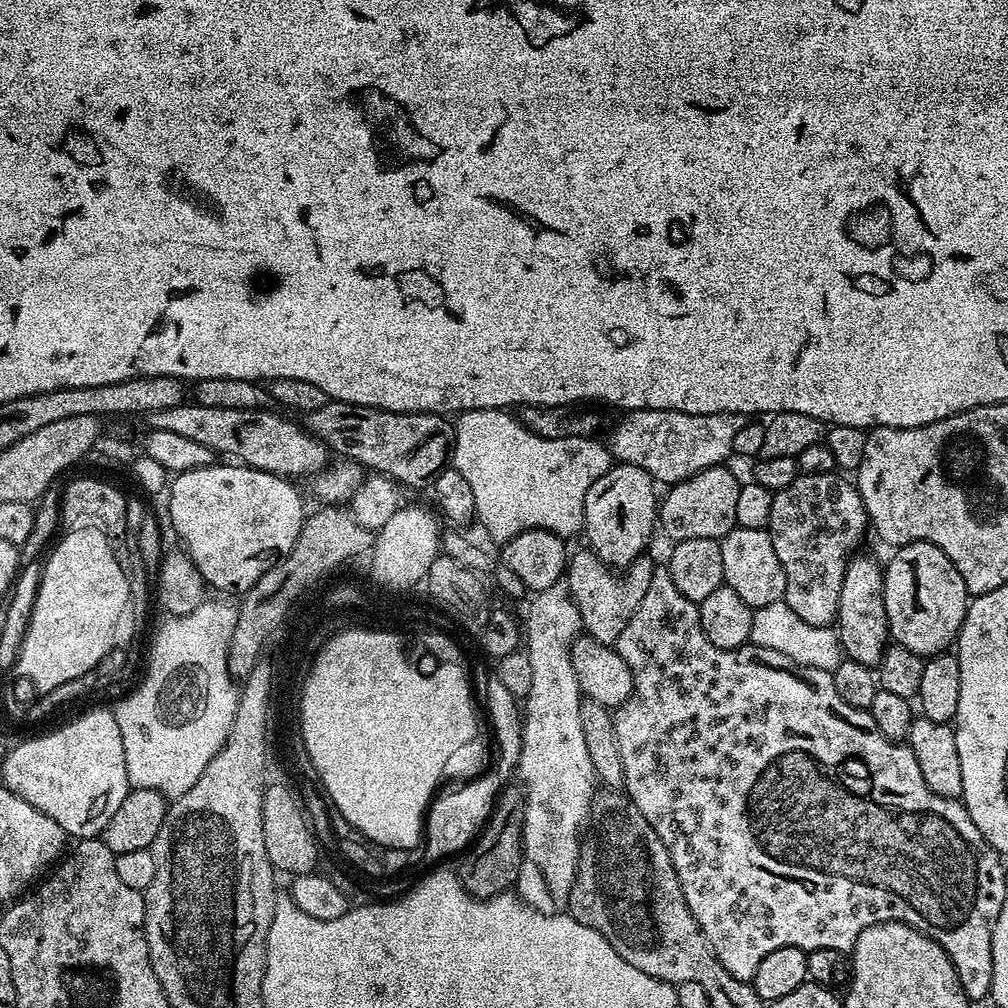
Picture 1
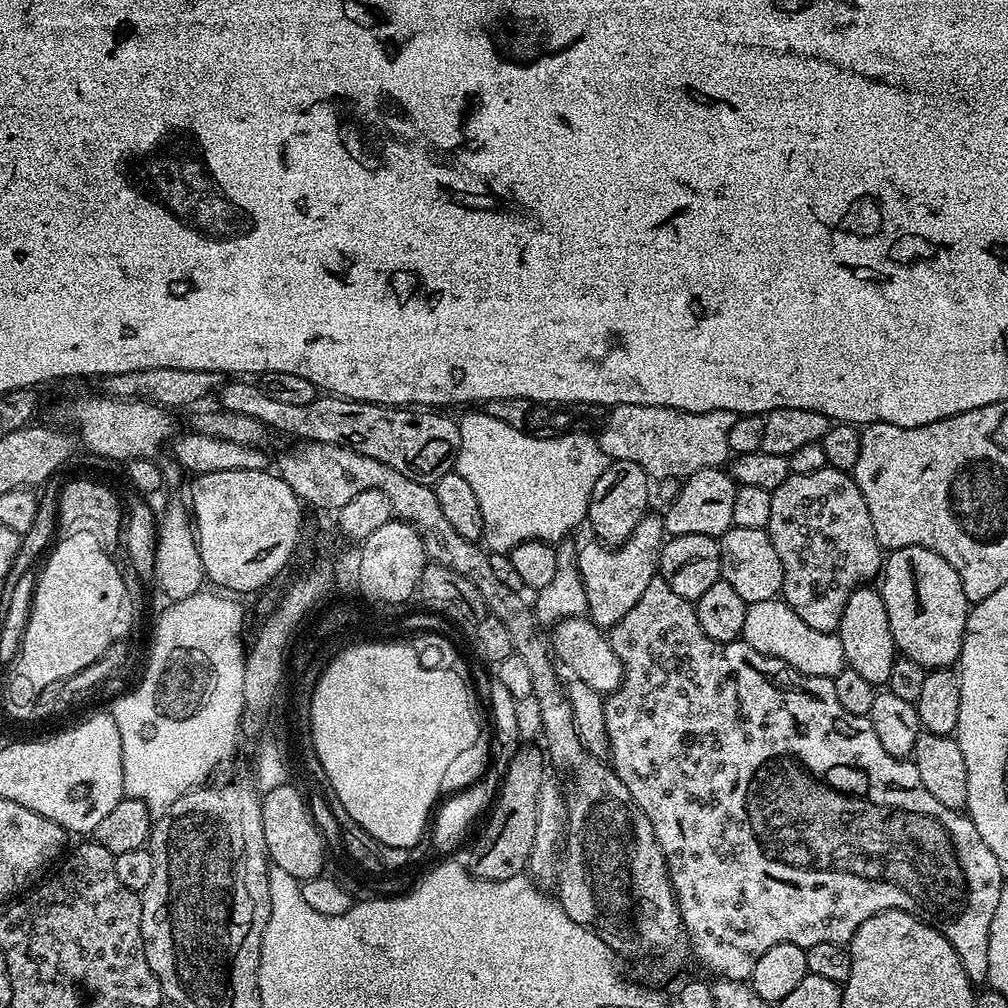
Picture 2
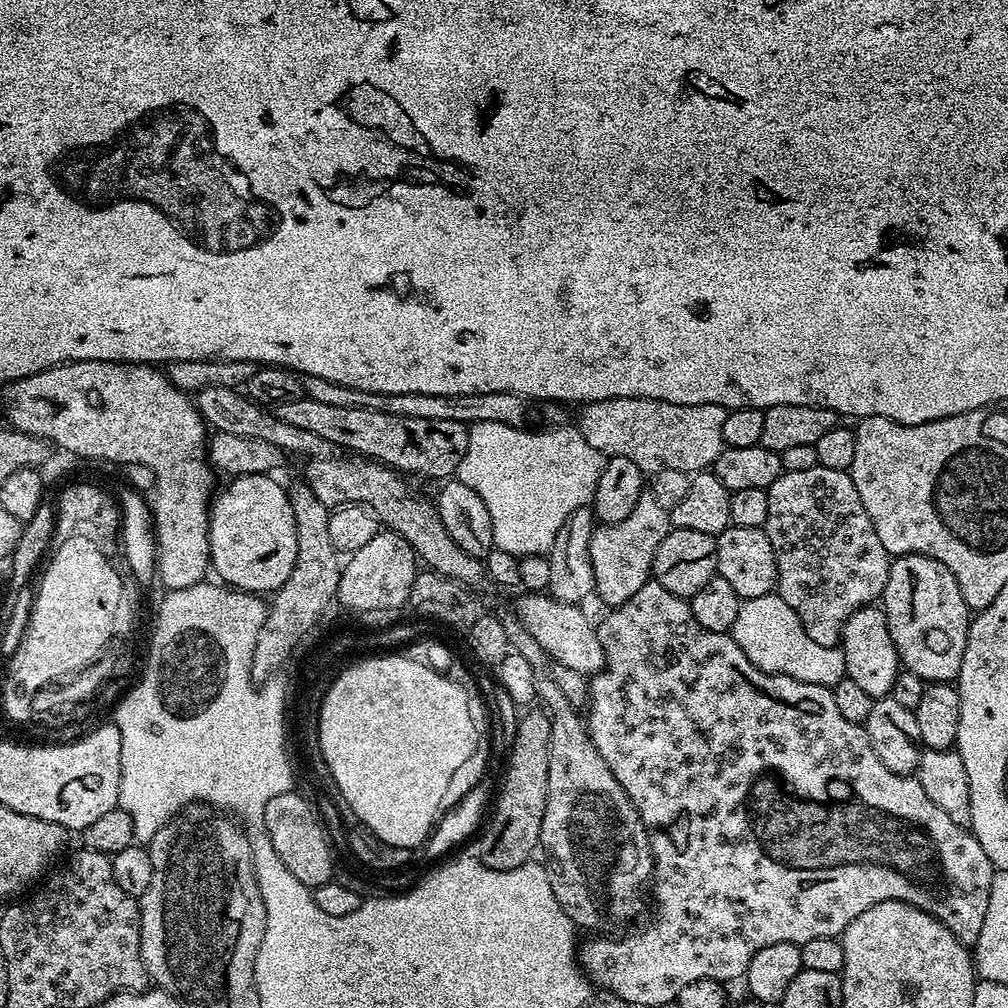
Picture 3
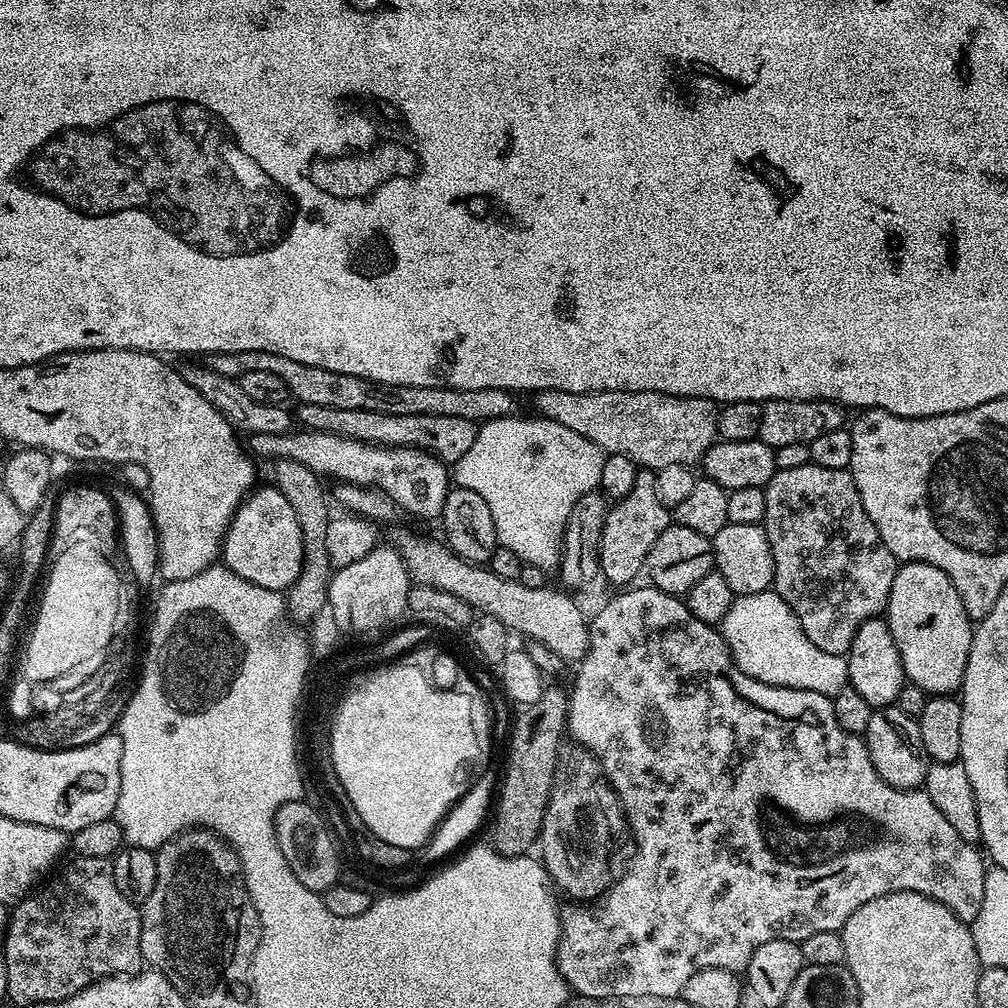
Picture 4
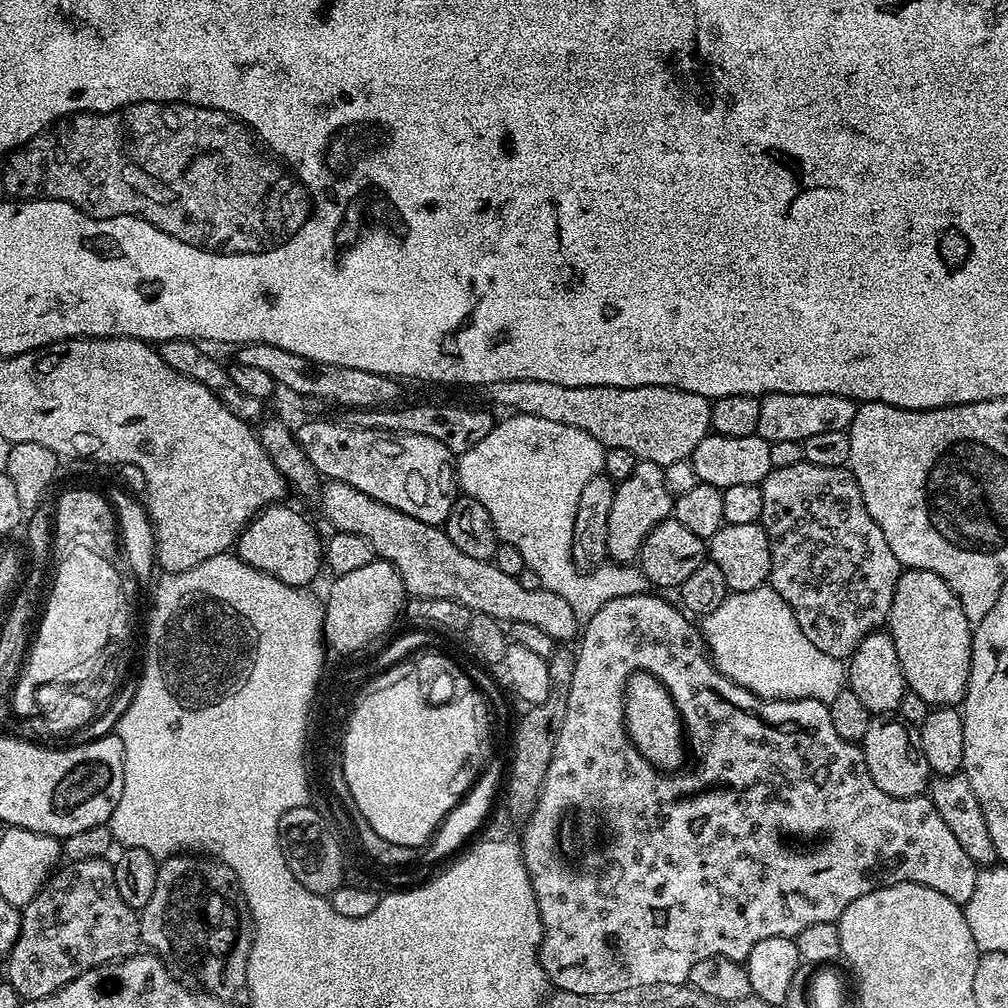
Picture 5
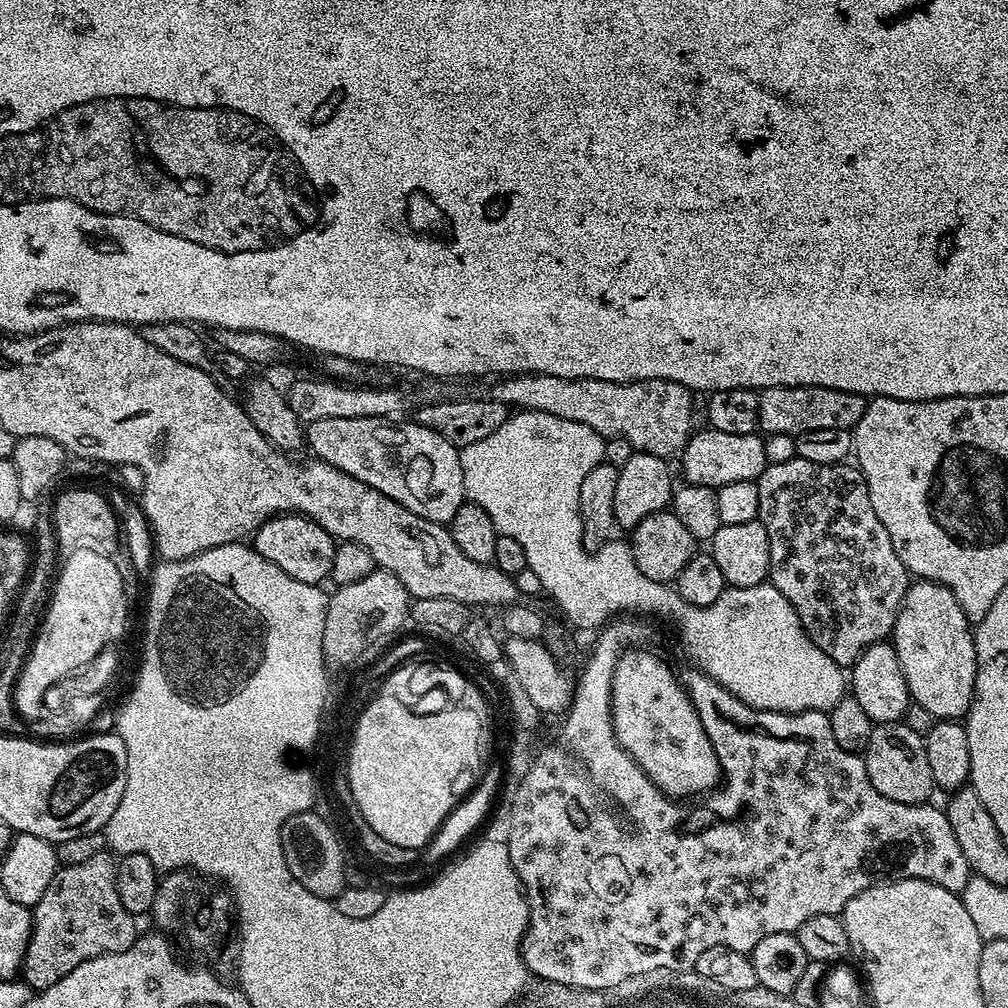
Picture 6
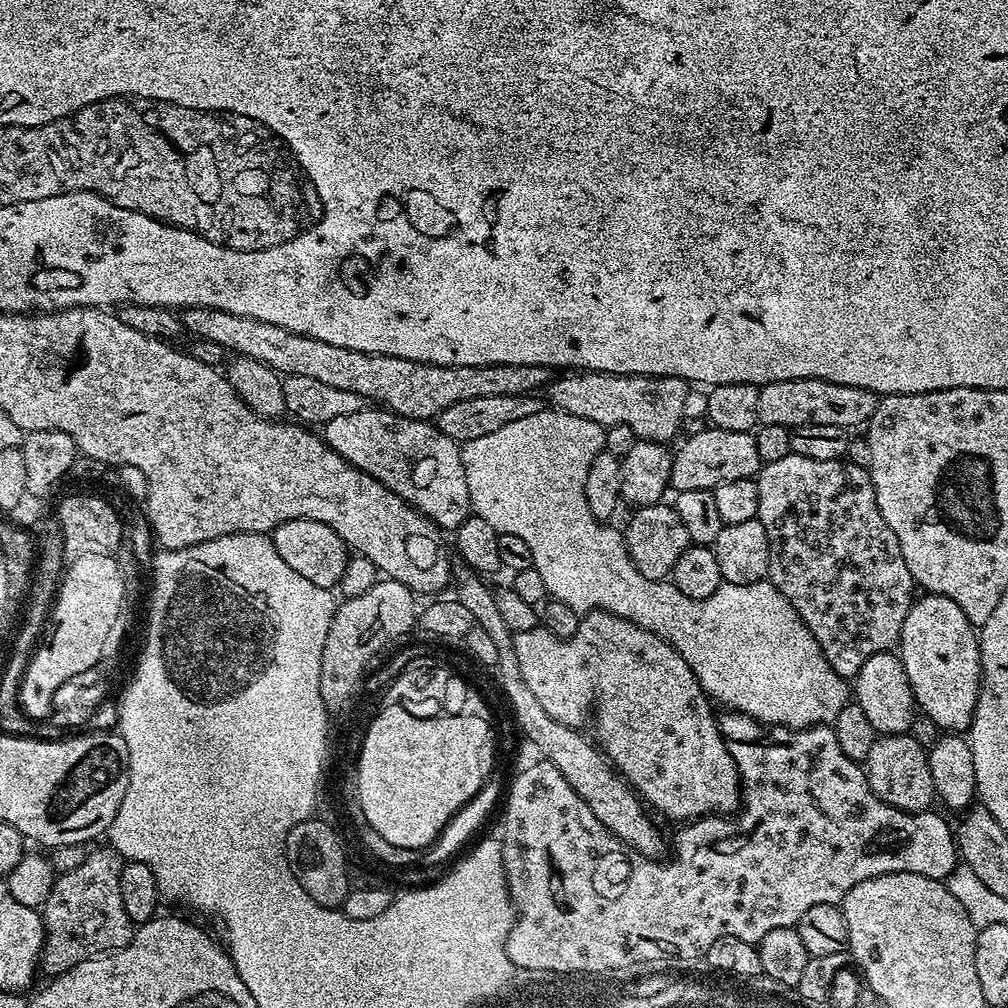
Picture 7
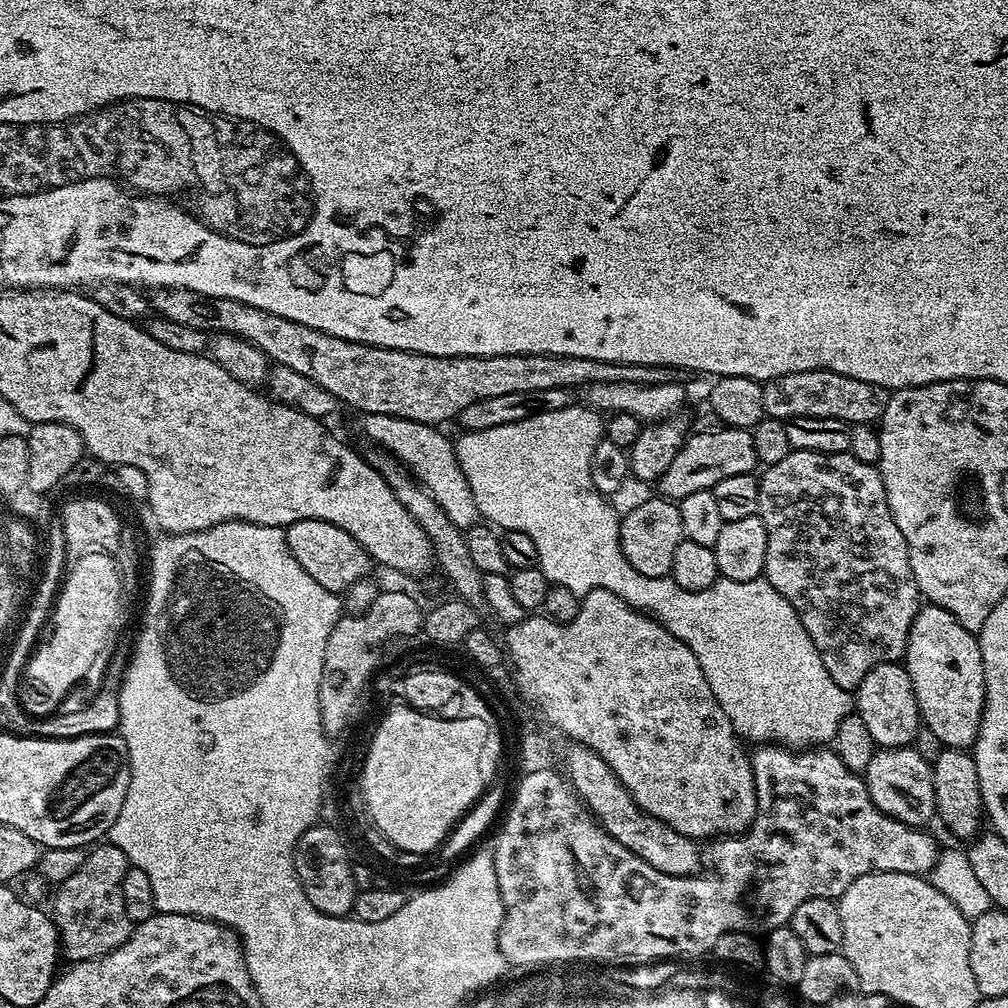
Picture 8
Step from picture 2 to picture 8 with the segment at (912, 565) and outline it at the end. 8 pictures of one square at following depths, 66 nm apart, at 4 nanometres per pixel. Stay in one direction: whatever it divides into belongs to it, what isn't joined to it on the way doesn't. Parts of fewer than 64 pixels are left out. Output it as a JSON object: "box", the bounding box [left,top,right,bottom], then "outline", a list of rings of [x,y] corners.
{"box":[906,603,984,749],"outline":[[[925,603],[910,626],[906,667],[914,686],[914,698],[918,702],[923,727],[938,734],[945,748],[971,749],[978,738],[984,713],[984,667],[979,639],[973,632],[962,627],[954,614],[942,610],[937,604]]]}

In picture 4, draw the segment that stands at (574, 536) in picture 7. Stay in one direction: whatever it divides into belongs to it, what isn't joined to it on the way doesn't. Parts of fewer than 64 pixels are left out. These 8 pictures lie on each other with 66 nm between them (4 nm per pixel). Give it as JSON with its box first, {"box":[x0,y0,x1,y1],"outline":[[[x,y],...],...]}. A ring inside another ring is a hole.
{"box":[454,416,849,697],"outline":[[[500,416],[497,420],[481,423],[476,430],[474,446],[458,458],[454,466],[454,480],[459,487],[474,490],[490,506],[494,518],[494,530],[498,534],[499,547],[514,550],[525,564],[533,564],[545,570],[560,567],[560,546],[564,543],[566,522],[574,502],[582,494],[595,492],[600,488],[605,453],[590,438],[570,430],[558,422],[535,418],[523,420],[520,416]],[[774,590],[735,597],[730,610],[726,610],[726,618],[718,625],[718,631],[732,652],[736,667],[741,668],[750,678],[758,678],[779,688],[814,690],[830,697],[836,696],[838,690],[849,687],[847,659],[838,654],[826,654],[826,650],[818,650],[818,646],[806,638],[794,610]]]}

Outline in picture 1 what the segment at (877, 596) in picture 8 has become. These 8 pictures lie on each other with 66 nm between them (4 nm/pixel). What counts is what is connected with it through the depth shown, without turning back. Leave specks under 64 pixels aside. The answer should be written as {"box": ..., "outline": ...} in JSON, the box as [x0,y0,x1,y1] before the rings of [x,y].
{"box":[766,472,869,628],"outline":[[[836,472],[809,476],[800,474],[794,482],[790,482],[790,486],[773,495],[770,522],[766,530],[772,535],[778,562],[782,562],[782,570],[786,570],[786,594],[783,601],[790,606],[790,610],[794,610],[794,614],[798,614],[798,618],[802,618],[802,622],[827,628],[835,621],[842,594],[842,578],[850,566],[851,560],[848,559],[859,546],[864,531],[867,533],[869,528],[866,506],[860,491],[847,475]]]}

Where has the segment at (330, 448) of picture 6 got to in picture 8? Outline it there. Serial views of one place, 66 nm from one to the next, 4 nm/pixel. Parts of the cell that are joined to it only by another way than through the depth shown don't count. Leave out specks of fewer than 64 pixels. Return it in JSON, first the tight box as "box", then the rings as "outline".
{"box":[360,413,478,530],"outline":[[[365,413],[360,420],[360,428],[365,436],[378,443],[376,445],[381,449],[395,456],[400,464],[415,477],[416,483],[423,487],[425,491],[434,498],[435,502],[438,502],[442,510],[446,512],[447,517],[450,518],[451,522],[454,522],[456,527],[467,530],[478,523],[476,503],[472,501],[472,492],[468,489],[466,474],[462,474],[456,457],[453,455],[453,441],[451,439],[448,441],[447,438],[440,433],[441,429],[439,427],[431,424],[423,424],[422,422],[414,422],[406,418],[394,418],[393,415],[382,414],[370,415]]]}

